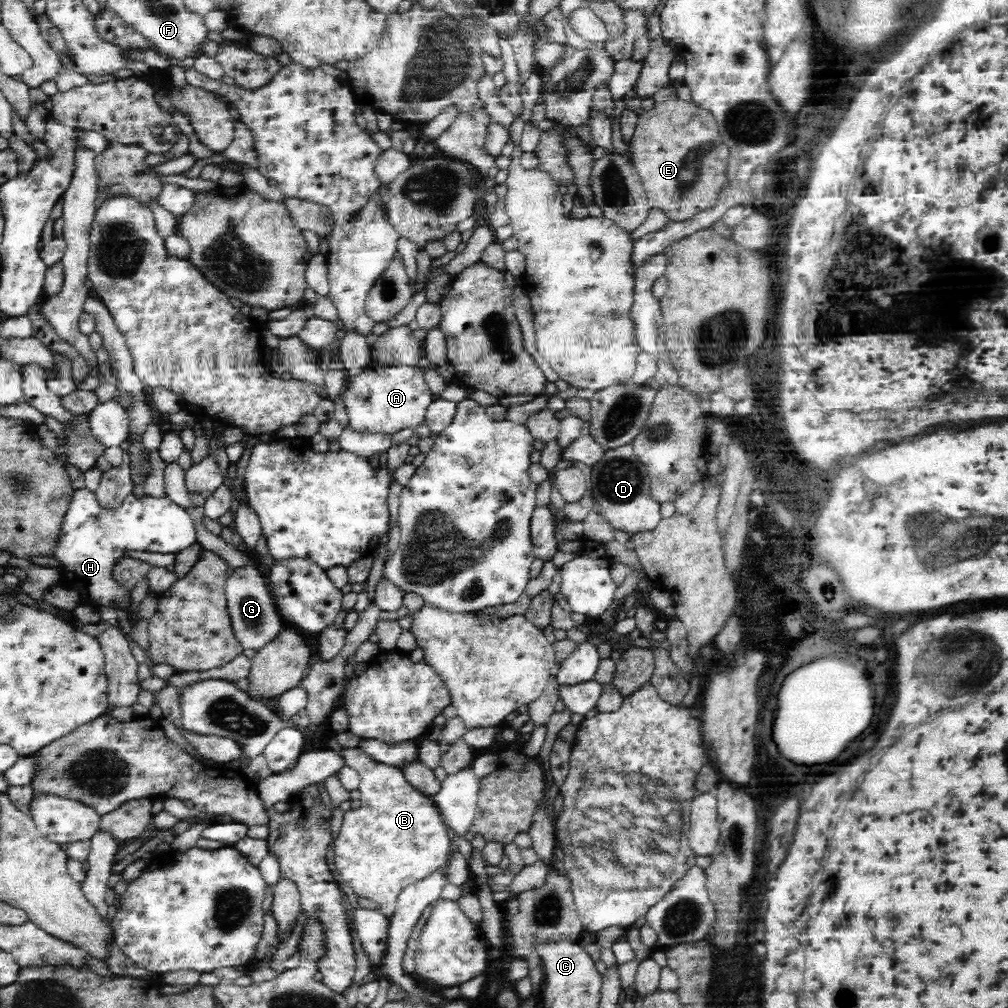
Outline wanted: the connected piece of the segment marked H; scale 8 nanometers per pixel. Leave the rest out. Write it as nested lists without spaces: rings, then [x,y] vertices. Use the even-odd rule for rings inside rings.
[[[76,488],[69,495],[68,504],[55,538],[55,546],[49,551],[48,556],[39,560],[39,564],[56,566],[62,572],[59,584],[76,592],[79,606],[87,606],[96,611],[100,608],[120,610],[123,621],[128,618],[125,624],[130,624],[129,626],[134,628],[140,622],[140,605],[132,602],[132,596],[130,596],[132,591],[130,592],[124,584],[120,584],[114,578],[114,568],[118,560],[122,560],[126,554],[132,554],[132,552],[174,554],[190,546],[194,541],[196,541],[196,533],[193,520],[186,512],[186,508],[176,504],[168,495],[154,497],[144,493],[138,496],[130,492],[118,506],[108,507],[100,502],[96,492],[88,488],[80,488],[80,490]]]

